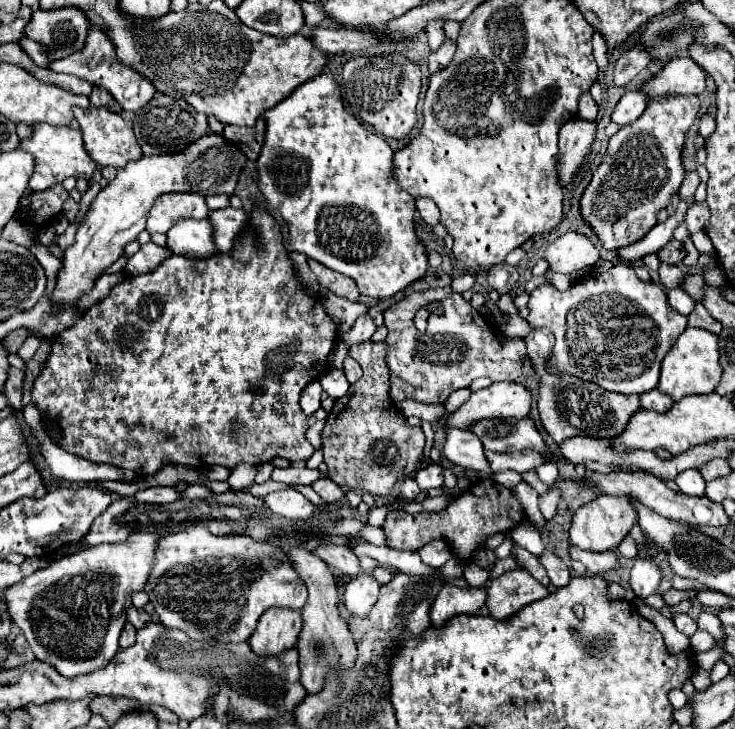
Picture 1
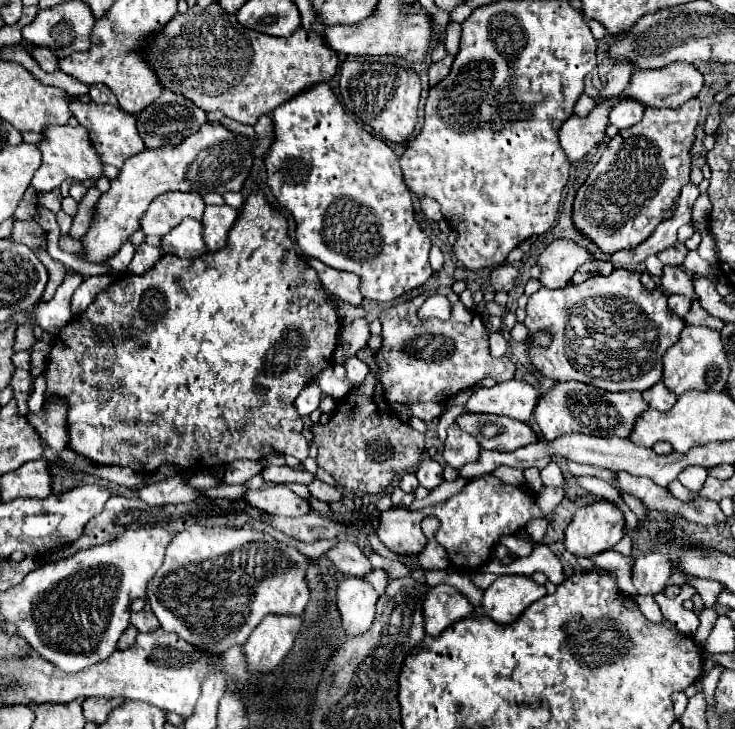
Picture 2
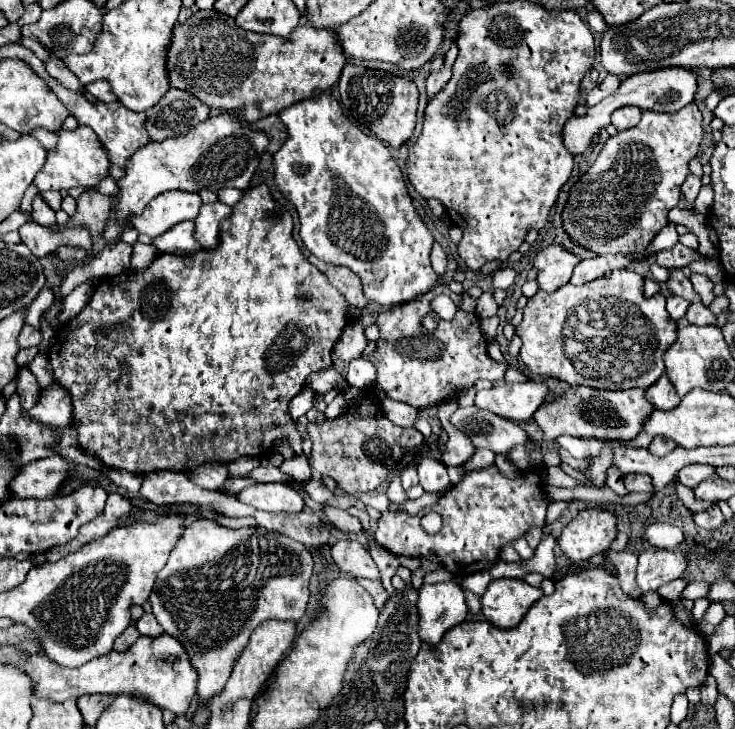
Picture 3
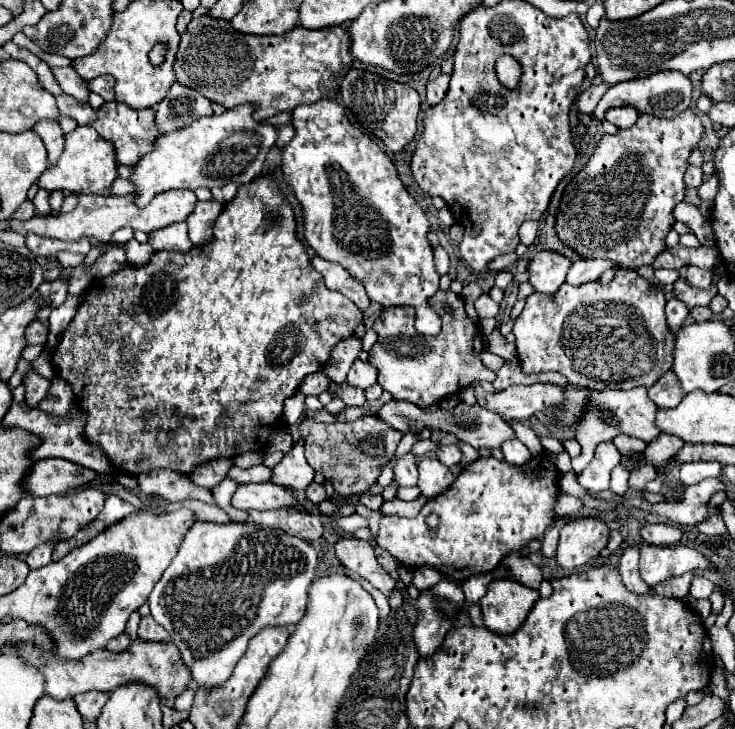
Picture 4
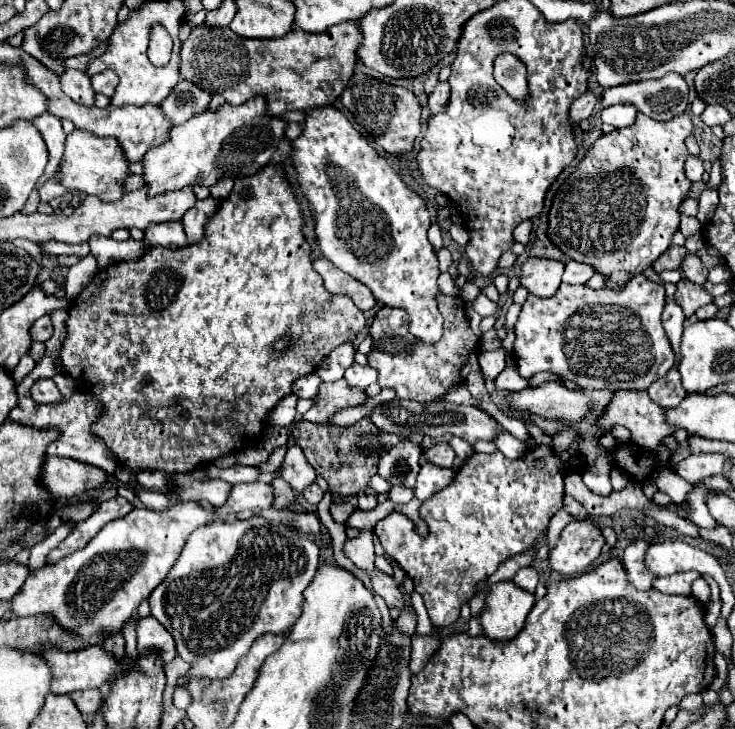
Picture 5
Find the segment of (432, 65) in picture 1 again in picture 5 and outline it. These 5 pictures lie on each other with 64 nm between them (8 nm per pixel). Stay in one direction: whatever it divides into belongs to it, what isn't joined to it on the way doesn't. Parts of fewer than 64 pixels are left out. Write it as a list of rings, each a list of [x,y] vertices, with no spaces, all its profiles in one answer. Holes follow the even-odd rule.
[[[438,82],[436,88],[430,92],[428,96],[428,106],[430,106],[430,112],[442,112],[444,104],[448,102],[448,96],[450,96],[450,88],[448,88],[448,82]]]

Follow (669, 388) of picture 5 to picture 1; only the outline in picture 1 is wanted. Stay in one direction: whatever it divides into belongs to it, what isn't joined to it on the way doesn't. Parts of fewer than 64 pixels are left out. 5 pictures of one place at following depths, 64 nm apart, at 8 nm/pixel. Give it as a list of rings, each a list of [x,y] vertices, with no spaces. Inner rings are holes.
[[[654,388],[652,392],[644,392],[644,396],[640,396],[640,404],[644,410],[668,412],[668,408],[672,406],[672,400],[668,400],[668,396],[662,396],[662,392],[656,392]]]

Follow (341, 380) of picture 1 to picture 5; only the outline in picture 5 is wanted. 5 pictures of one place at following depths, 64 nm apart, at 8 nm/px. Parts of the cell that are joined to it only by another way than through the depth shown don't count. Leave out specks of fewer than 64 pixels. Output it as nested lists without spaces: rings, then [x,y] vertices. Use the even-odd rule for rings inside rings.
[[[312,372],[312,374],[308,374],[308,376],[302,376],[292,388],[292,392],[296,394],[296,396],[300,396],[300,398],[314,398],[316,396],[316,392],[318,392],[318,388],[320,388],[320,384],[322,384],[322,380],[316,376],[316,372]]]

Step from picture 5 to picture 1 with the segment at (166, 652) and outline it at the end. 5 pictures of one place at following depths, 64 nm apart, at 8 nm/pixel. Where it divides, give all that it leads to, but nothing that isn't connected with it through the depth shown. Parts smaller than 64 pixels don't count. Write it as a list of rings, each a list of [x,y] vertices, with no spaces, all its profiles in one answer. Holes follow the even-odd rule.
[[[130,606],[130,608],[126,610],[126,616],[128,616],[128,622],[134,624],[136,628],[142,628],[148,620],[152,620],[150,614],[146,614],[142,608],[136,608],[136,606]]]

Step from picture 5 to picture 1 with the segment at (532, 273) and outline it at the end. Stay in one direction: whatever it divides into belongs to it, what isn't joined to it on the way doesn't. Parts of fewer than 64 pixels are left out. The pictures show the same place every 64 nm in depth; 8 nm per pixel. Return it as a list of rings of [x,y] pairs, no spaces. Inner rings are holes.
[[[568,230],[548,246],[544,260],[548,262],[550,270],[572,274],[576,270],[594,266],[600,260],[600,252],[590,242],[590,238],[586,238],[580,232]]]

